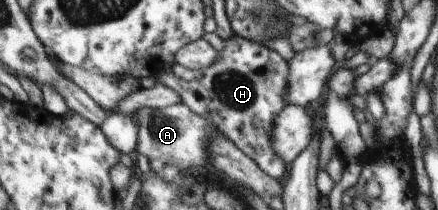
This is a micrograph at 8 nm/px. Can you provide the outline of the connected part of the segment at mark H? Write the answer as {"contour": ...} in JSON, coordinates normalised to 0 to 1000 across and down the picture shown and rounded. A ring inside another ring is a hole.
{"contour":[[[532,162],[509,195],[509,243],[493,257],[491,295],[479,319],[427,333],[404,310],[395,338],[356,376],[361,400],[400,433],[427,514],[493,590],[502,633],[596,814],[630,862],[642,852],[655,781],[632,748],[616,690],[626,562],[655,500],[658,300],[635,248],[582,190]]]}

